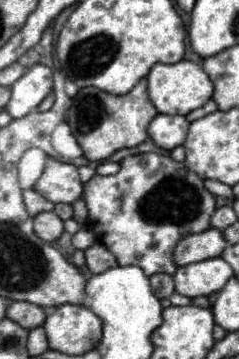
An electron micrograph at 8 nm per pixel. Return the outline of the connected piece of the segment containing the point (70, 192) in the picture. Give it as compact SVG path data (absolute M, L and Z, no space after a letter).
M48 157L44 173L34 183L32 189L52 203L74 203L82 195L82 181L78 177L78 167Z

